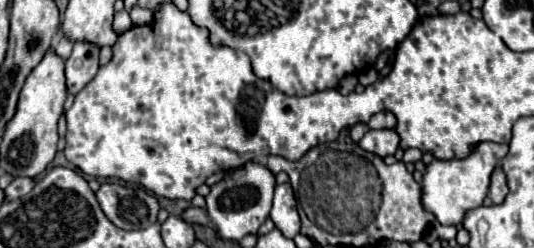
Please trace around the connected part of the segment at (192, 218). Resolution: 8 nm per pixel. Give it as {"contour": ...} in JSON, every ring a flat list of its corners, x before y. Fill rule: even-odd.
{"contour":[[195,206,187,208,187,210,181,214,181,218,183,218,185,222,189,222,189,224,201,224,201,226,207,226,207,224,209,224,207,212,205,212,203,208,195,208]]}

